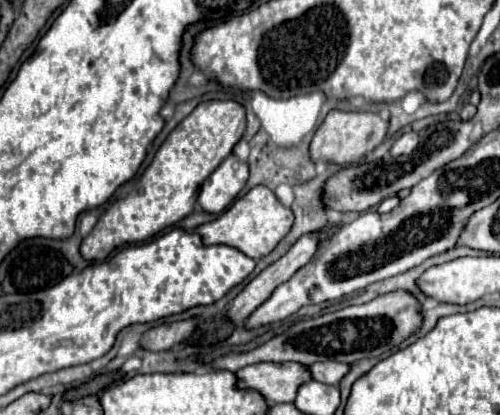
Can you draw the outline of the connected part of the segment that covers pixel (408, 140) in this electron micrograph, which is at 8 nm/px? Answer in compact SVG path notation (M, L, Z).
M403 133L391 147L391 155L411 155L419 145L419 135L417 133Z

